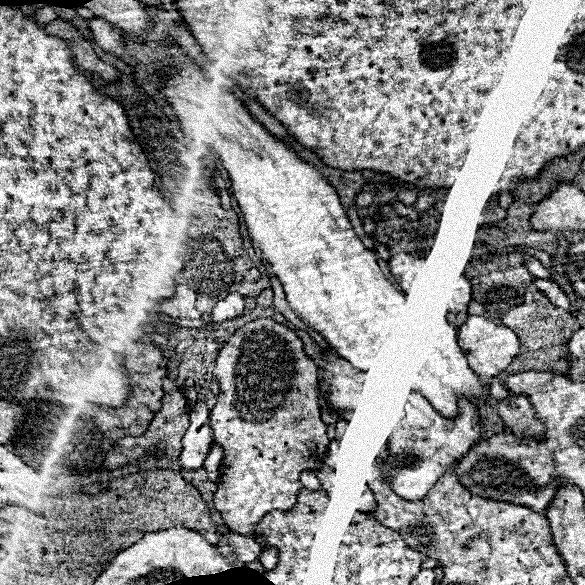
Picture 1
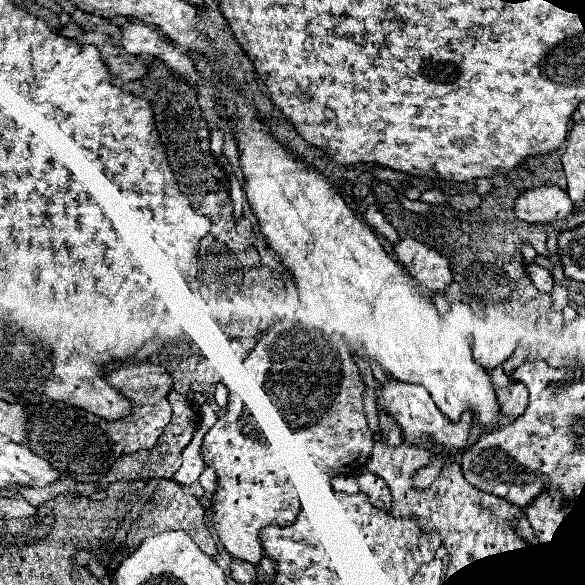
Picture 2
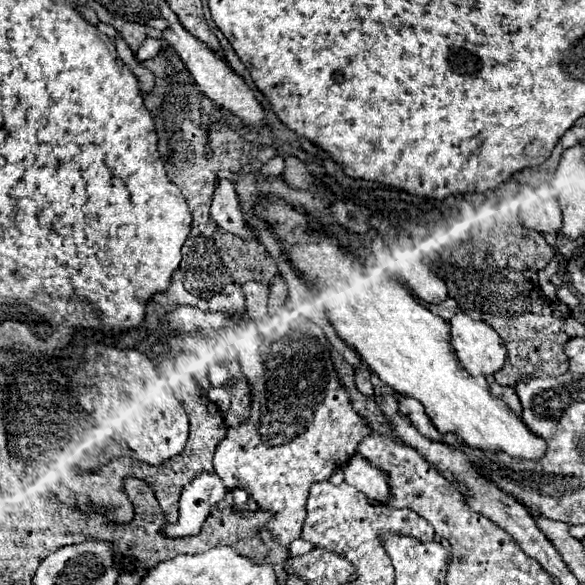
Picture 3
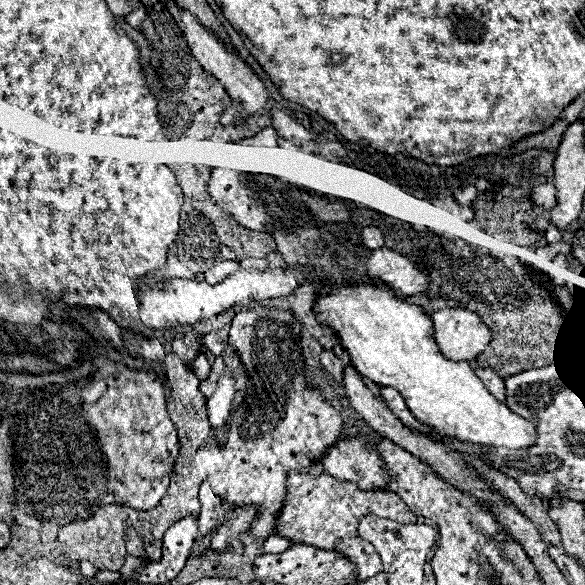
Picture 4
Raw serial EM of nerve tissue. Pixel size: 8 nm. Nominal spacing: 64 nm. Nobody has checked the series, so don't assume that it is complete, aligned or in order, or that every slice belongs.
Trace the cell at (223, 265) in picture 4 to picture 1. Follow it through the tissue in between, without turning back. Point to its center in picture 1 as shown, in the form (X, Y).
(231, 307)

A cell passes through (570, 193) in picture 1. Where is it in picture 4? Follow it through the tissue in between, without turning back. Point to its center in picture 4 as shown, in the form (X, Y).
(543, 196)

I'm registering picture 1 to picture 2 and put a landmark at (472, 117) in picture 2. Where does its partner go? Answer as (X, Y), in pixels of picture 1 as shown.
(467, 103)

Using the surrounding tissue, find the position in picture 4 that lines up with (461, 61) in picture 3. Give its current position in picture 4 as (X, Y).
(460, 30)

